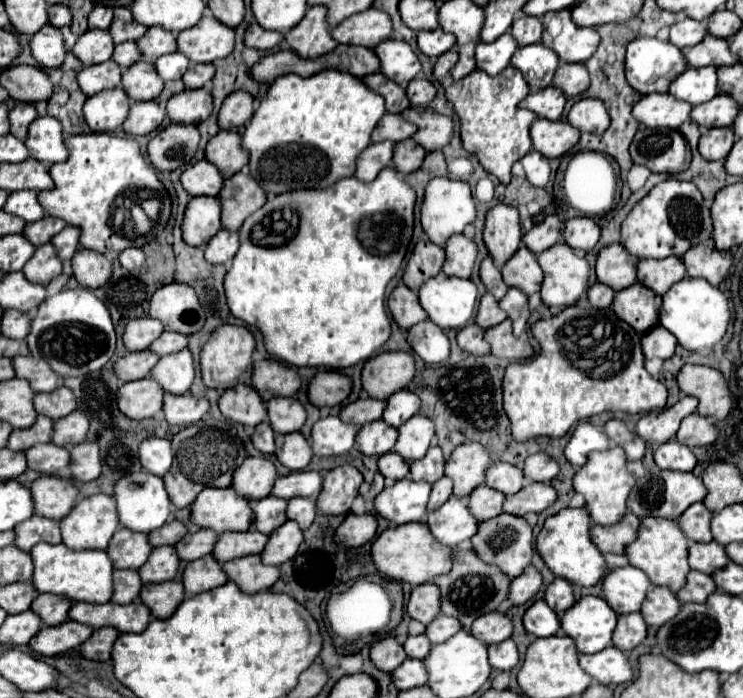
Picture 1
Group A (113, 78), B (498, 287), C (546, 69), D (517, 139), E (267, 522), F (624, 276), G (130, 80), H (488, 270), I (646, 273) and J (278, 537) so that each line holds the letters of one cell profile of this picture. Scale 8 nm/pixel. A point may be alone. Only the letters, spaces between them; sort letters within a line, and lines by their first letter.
A
B H
C
D
E
F
G
I
J

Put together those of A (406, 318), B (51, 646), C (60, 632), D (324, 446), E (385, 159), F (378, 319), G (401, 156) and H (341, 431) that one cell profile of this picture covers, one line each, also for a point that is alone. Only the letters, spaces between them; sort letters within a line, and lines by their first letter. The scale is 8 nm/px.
A
B C
D H
E
F
G

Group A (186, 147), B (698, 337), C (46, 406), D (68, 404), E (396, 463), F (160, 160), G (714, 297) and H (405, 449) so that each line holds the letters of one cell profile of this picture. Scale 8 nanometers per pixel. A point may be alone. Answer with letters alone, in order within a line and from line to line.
A F
B G
C D
E
H

